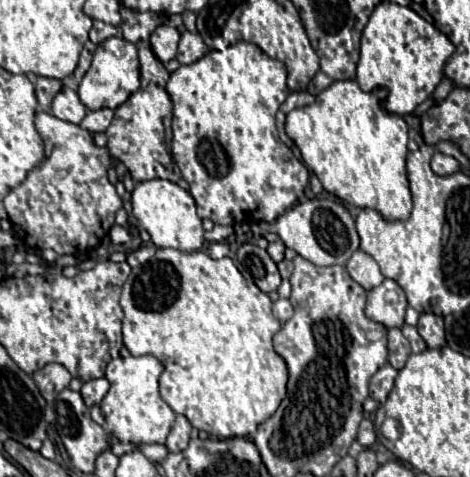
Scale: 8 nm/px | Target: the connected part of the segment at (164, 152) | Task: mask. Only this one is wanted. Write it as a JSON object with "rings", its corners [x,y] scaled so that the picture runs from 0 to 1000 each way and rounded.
{"rings":[[[296,86],[291,103],[296,103],[296,132],[300,132],[300,182],[296,191],[287,191],[287,199],[279,199],[279,208],[270,208],[270,216],[245,229],[245,245],[232,270],[223,275],[232,287],[228,312],[236,317],[240,333],[266,342],[266,350],[279,358],[287,379],[343,371],[377,384],[385,375],[385,358],[364,329],[368,241],[364,241],[364,203],[351,191],[360,149],[347,140],[347,132],[338,132],[338,124],[330,124],[317,86]]]}

